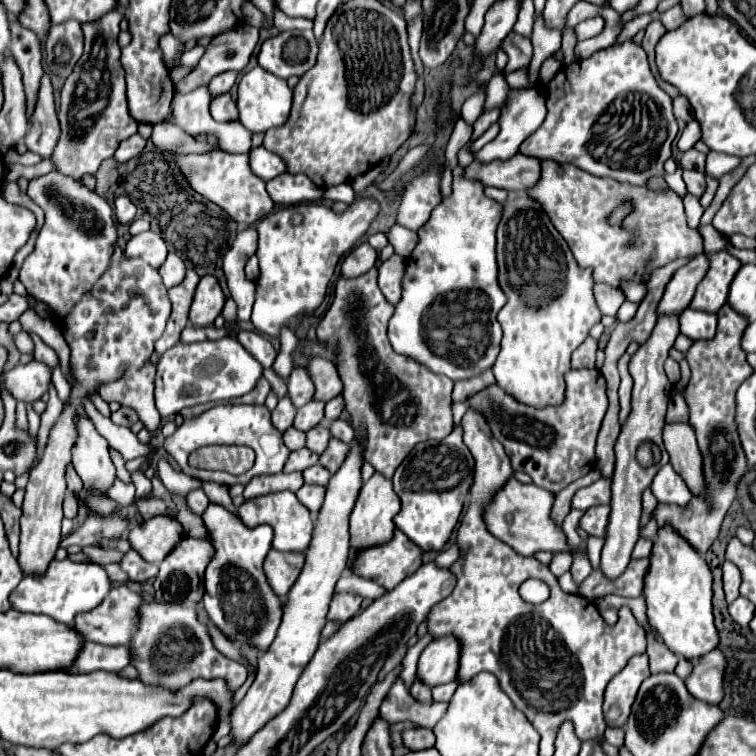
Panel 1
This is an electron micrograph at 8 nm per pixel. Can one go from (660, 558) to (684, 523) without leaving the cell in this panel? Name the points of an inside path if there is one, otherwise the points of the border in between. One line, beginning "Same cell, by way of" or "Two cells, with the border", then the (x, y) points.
Two cells, with the border (659, 527), (667, 523), (672, 524), (700, 554), (704, 555)

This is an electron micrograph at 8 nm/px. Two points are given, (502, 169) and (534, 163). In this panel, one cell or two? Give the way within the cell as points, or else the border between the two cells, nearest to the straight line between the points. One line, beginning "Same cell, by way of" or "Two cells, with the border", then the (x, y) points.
Same cell, by way of (518, 164)

